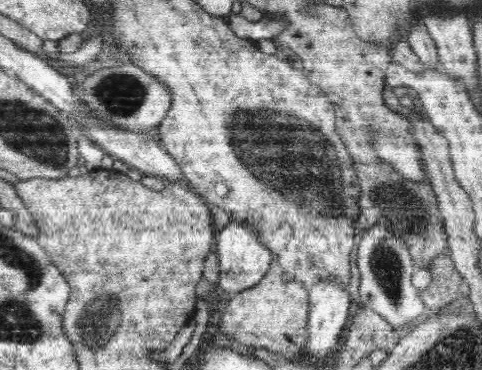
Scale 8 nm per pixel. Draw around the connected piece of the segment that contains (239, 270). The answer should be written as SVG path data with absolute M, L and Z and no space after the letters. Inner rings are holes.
M231 218L230 222L219 231L217 238L216 255L220 264L220 275L218 280L219 288L226 293L239 293L243 290L251 289L255 284L261 282L261 278L266 276L273 254L255 237L254 232L243 226L241 222Z

